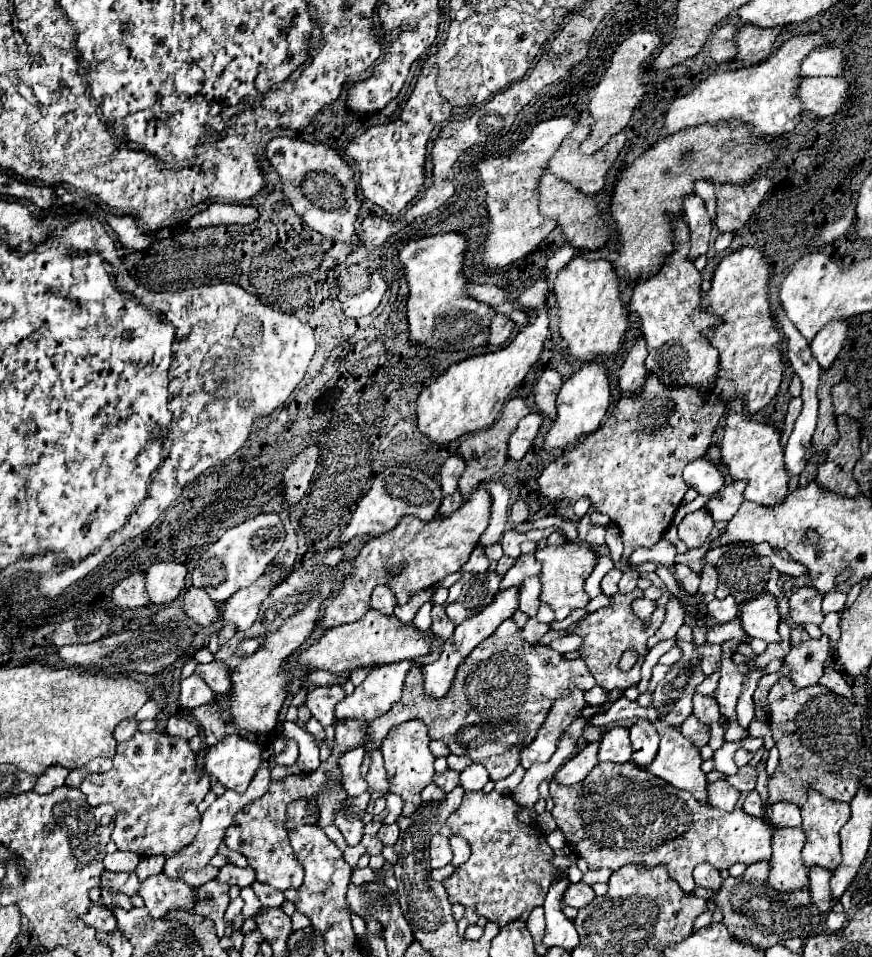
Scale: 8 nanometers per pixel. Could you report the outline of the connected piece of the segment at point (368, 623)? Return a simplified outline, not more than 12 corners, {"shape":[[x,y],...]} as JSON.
{"shape":[[370,609],[328,629],[300,665],[332,673],[412,661],[430,635]]}

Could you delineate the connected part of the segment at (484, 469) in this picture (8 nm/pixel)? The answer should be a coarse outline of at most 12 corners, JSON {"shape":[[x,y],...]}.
{"shape":[[512,397],[500,419],[468,435],[458,453],[466,459],[460,479],[464,501],[504,467],[508,439],[530,413]]}

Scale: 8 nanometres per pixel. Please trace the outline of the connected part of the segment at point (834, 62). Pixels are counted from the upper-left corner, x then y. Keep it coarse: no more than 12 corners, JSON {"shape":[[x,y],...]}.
{"shape":[[820,47],[802,61],[802,75],[838,77],[844,53]]}

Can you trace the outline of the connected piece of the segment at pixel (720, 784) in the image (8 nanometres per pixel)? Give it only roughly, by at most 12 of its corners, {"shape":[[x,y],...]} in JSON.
{"shape":[[728,781],[708,783],[708,803],[734,811],[740,791]]}

